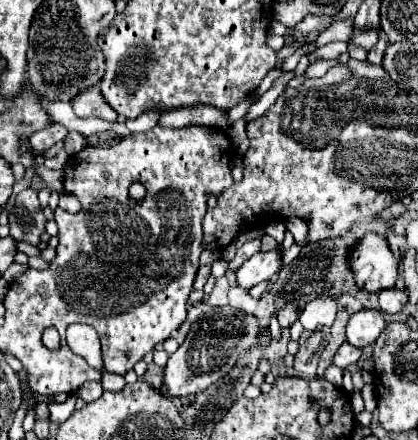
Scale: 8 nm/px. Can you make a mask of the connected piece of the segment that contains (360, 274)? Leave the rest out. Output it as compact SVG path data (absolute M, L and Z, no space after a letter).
M369 231L349 249L349 269L361 291L379 293L395 287L399 261L389 249L387 239Z

